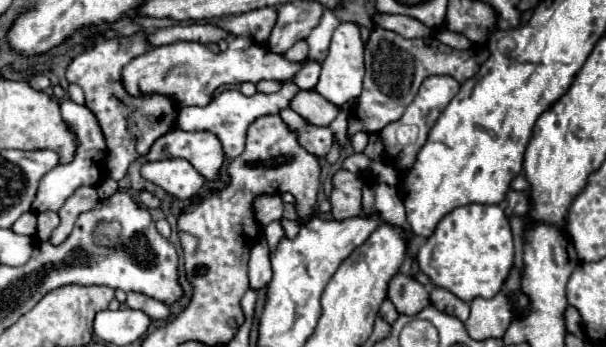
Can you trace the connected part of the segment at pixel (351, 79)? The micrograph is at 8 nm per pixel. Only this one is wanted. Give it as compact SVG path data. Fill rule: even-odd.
M339 23L331 39L329 55L323 61L323 69L315 85L315 91L341 109L345 103L361 95L361 81L363 81L363 39L359 27L355 23Z

